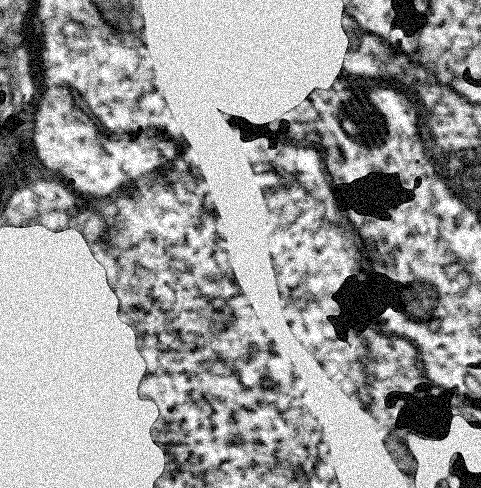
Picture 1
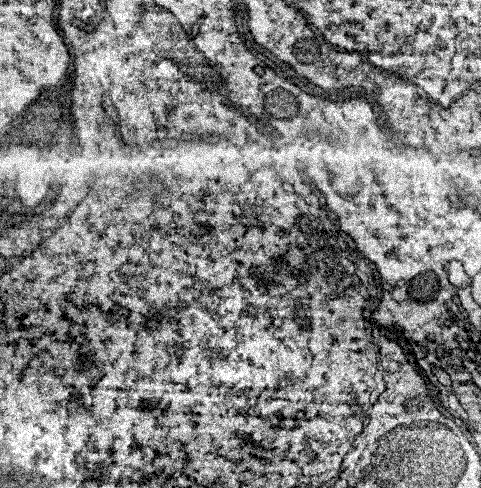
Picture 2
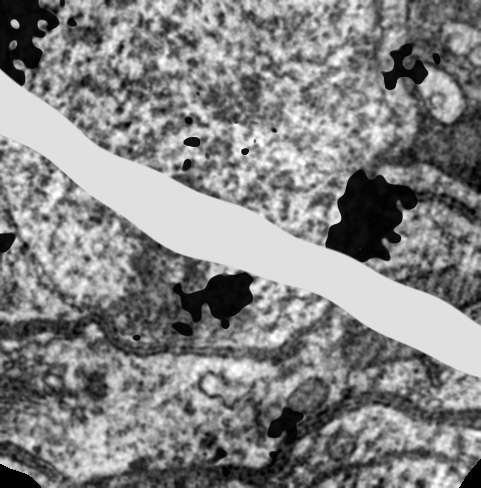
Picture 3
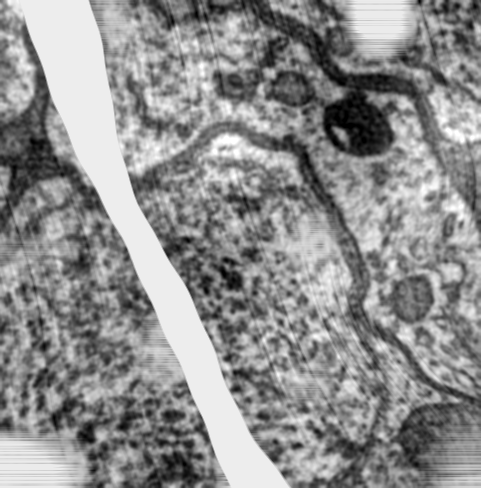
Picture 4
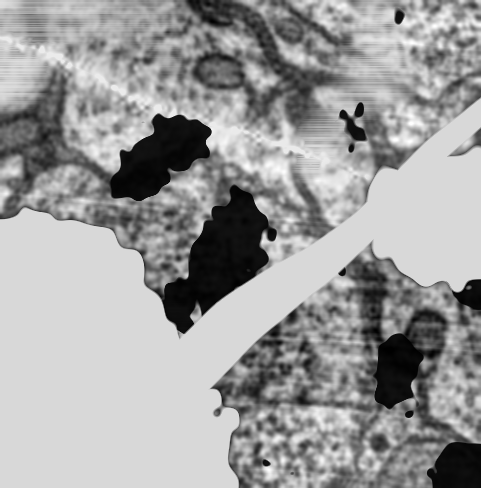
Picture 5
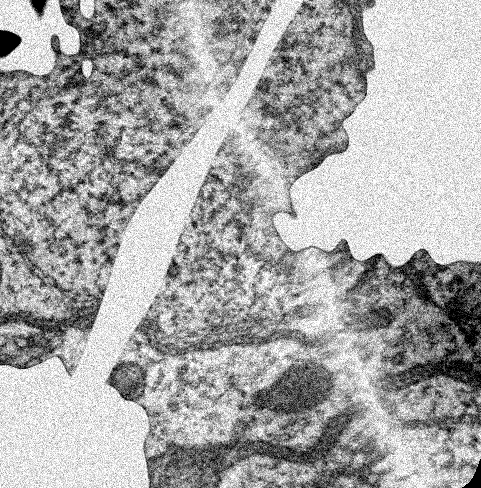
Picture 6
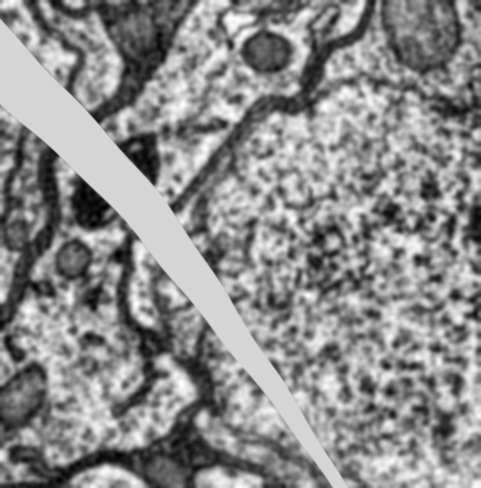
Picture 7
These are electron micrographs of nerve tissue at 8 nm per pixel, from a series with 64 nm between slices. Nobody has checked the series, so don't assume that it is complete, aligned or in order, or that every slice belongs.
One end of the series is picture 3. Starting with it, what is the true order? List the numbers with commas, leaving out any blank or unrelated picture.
3, 2, 6, 7, 4, 1, 5

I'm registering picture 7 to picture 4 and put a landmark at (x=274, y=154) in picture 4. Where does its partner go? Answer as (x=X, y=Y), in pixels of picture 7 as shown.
(x=138, y=259)

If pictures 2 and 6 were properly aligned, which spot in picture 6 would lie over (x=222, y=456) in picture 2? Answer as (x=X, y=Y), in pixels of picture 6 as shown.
(x=60, y=108)

